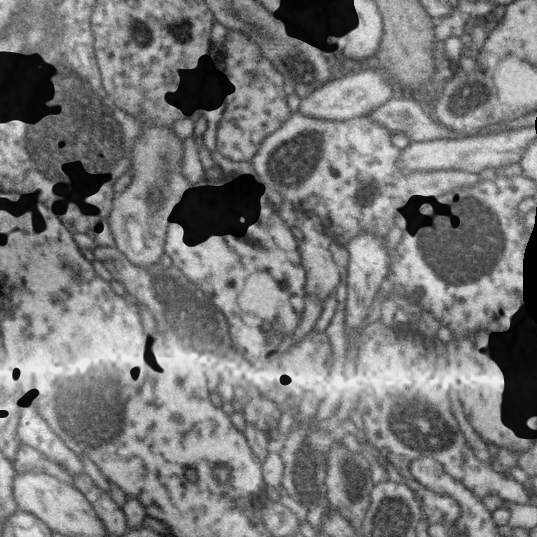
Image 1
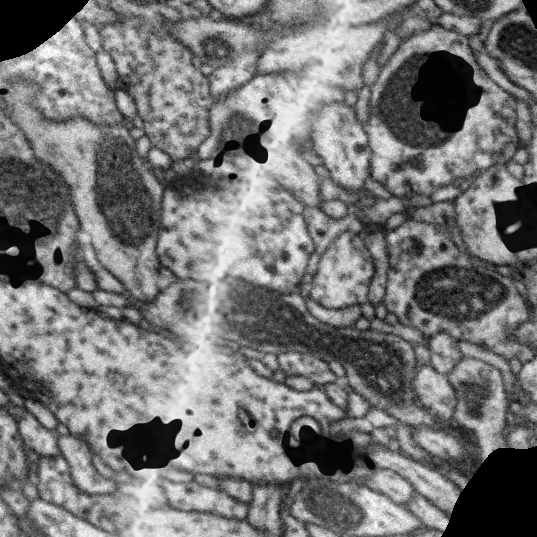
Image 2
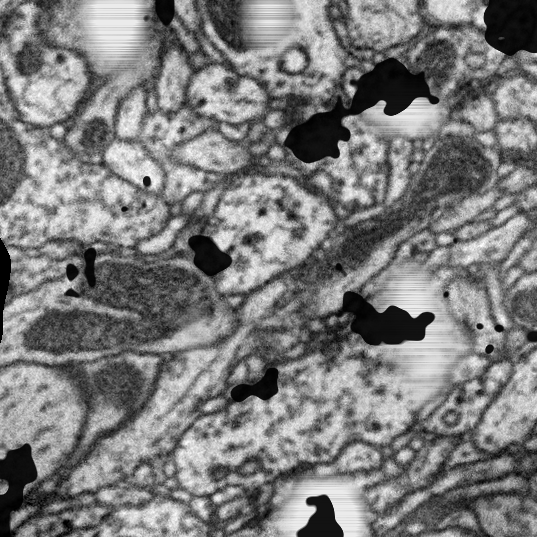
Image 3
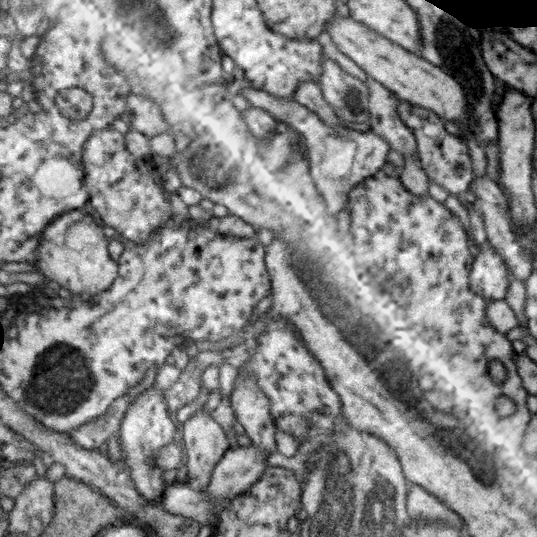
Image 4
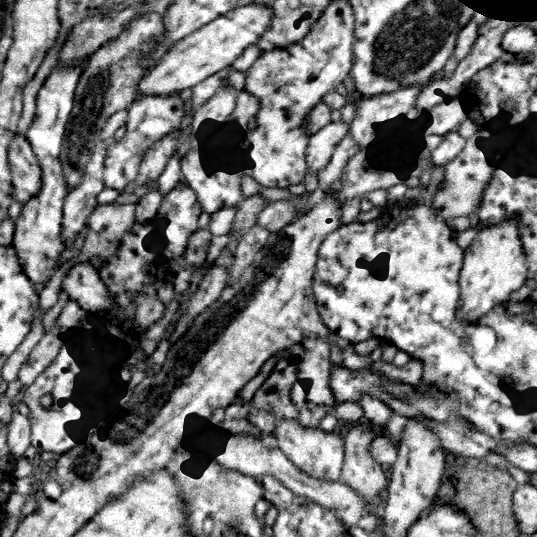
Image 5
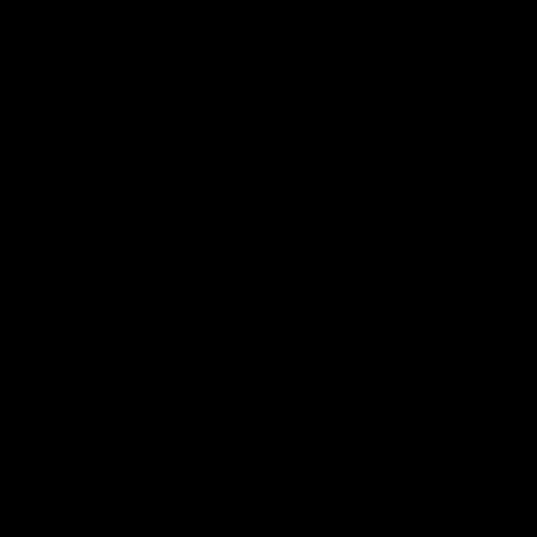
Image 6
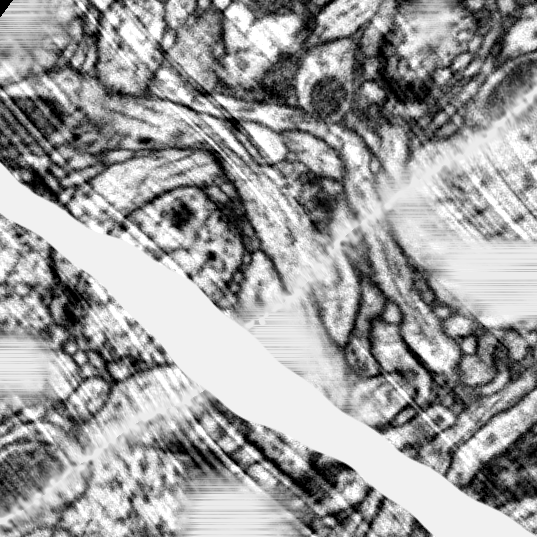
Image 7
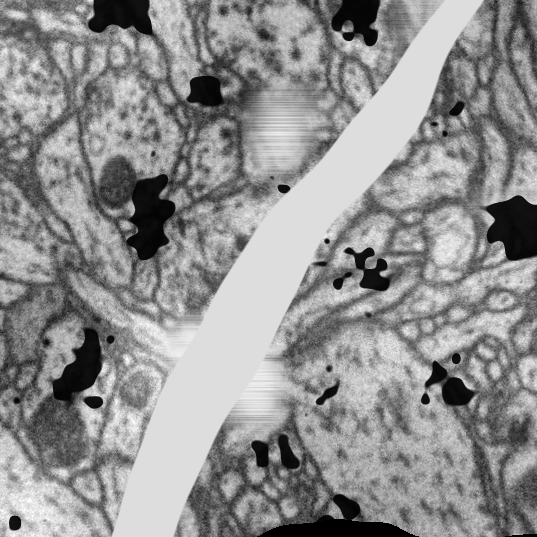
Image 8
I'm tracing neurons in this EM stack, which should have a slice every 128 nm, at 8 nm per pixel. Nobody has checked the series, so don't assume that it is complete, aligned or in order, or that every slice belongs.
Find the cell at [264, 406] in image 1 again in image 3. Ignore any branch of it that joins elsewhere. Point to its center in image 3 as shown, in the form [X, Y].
[409, 256]

